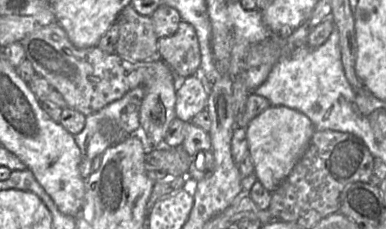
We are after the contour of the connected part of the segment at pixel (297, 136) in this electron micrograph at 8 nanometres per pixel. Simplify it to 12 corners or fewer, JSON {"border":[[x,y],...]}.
{"border":[[271,106],[247,127],[257,179],[274,192],[307,150],[314,125]]}

